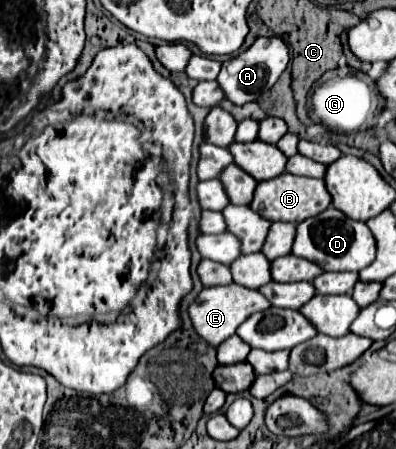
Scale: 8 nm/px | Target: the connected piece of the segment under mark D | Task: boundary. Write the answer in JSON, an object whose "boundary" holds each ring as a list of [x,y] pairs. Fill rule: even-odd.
{"boundary":[[[327,207],[323,213],[297,223],[291,253],[317,263],[323,271],[359,271],[375,259],[375,237],[371,237],[363,221],[349,219],[335,207]]]}

